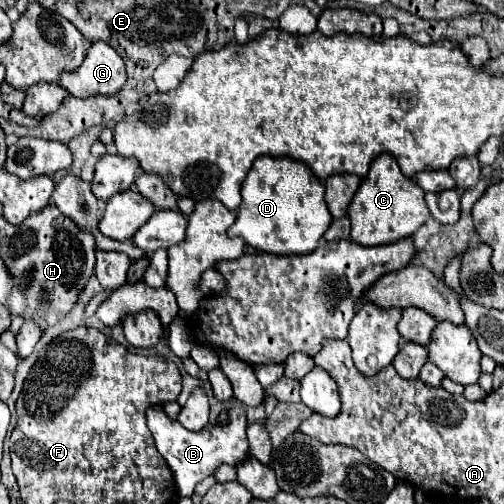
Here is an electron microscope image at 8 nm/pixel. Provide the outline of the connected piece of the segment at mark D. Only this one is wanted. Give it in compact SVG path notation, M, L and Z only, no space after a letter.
M258 157L242 181L240 195L242 203L228 235L242 237L250 247L262 253L312 253L332 221L324 201L324 185L310 167L290 157Z

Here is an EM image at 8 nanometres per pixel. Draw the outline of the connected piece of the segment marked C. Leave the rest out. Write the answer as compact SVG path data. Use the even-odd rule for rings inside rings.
M378 155L370 163L368 175L362 179L350 207L348 217L352 221L352 239L364 247L386 245L414 233L426 219L430 211L424 201L424 191L414 183L414 179L402 175L396 159L392 155Z

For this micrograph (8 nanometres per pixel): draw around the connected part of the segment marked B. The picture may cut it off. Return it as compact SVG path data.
M152 405L146 411L146 423L152 431L152 437L156 441L156 447L160 455L168 461L174 483L180 497L190 497L194 493L196 483L200 483L204 477L212 475L216 467L222 463L238 465L248 457L248 439L246 439L246 415L242 407L234 407L228 413L228 425L208 425L198 433L186 431L176 419L168 417L162 405Z

